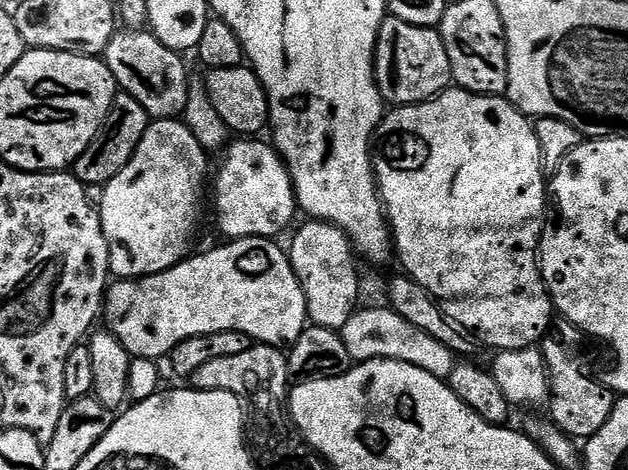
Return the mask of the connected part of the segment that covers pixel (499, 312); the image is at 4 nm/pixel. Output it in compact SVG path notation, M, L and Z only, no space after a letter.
M448 89L424 103L399 105L388 110L373 136L373 162L375 181L379 184L379 197L391 229L393 251L403 262L402 270L418 281L453 321L465 325L480 340L499 351L512 351L536 346L551 328L553 304L547 286L543 283L543 273L539 270L539 239L543 235L545 220L549 215L549 183L543 174L543 154L537 141L532 120L511 104L510 99L497 95L474 95L472 91Z

